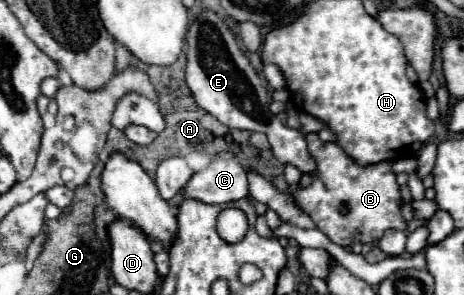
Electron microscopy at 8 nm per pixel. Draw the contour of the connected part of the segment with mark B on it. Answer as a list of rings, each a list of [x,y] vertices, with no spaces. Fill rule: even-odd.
[[[308,133],[306,141],[308,151],[316,159],[318,167],[314,173],[302,175],[302,181],[298,185],[292,185],[290,193],[294,195],[300,209],[308,217],[312,217],[316,227],[326,233],[330,241],[348,247],[354,239],[360,243],[370,243],[382,237],[386,229],[408,229],[408,223],[400,213],[402,195],[390,161],[370,167],[358,167],[336,143],[324,143],[316,133]],[[342,203],[348,205],[348,215],[340,215]]]

